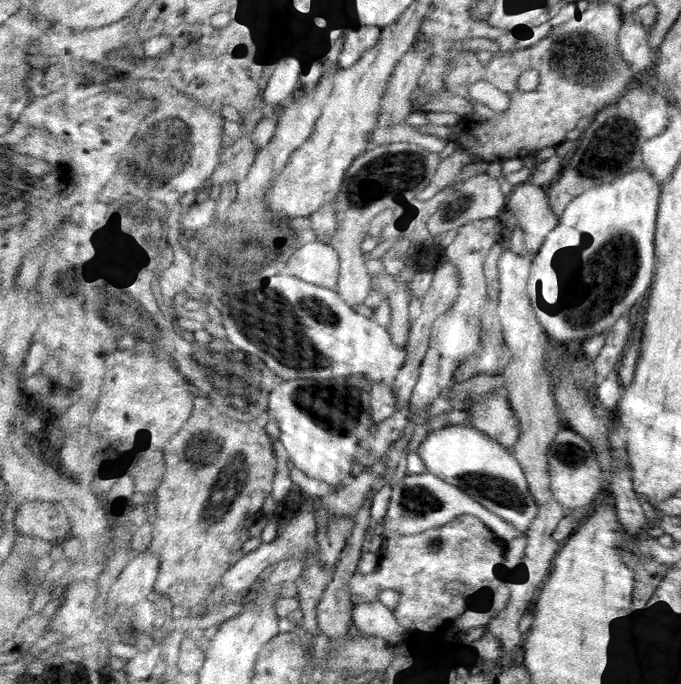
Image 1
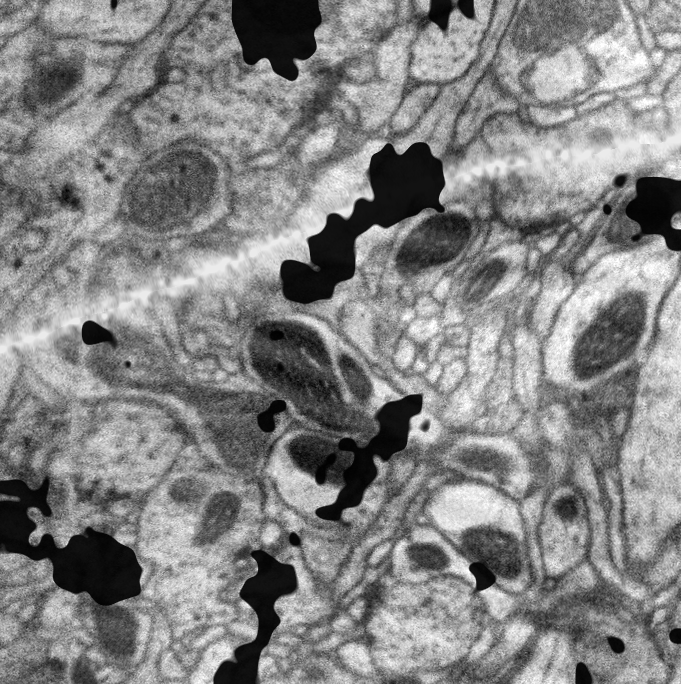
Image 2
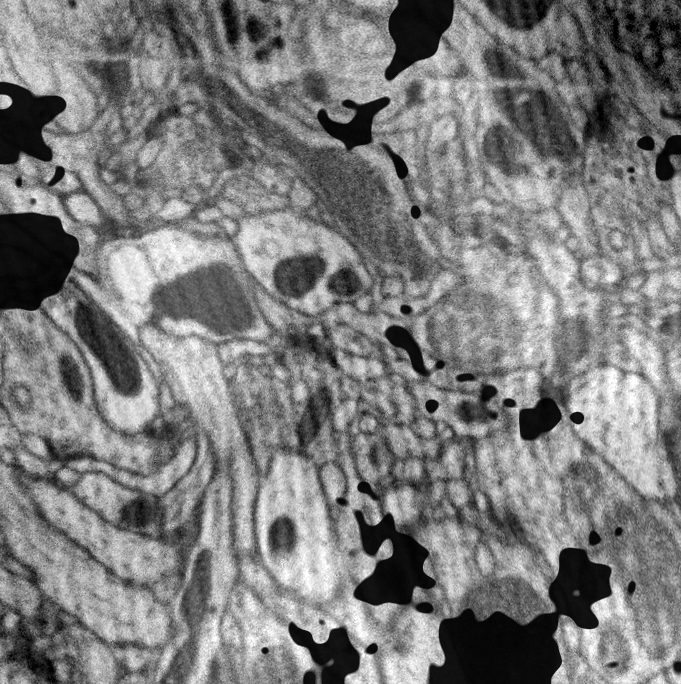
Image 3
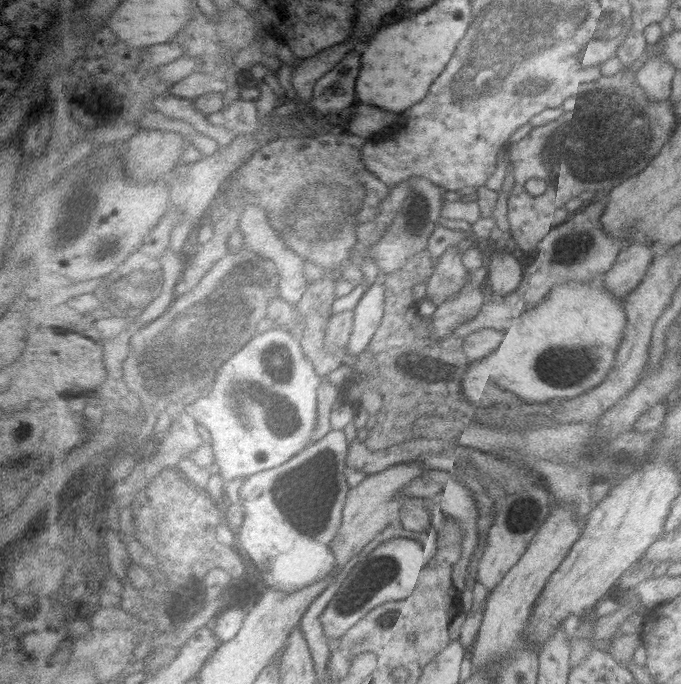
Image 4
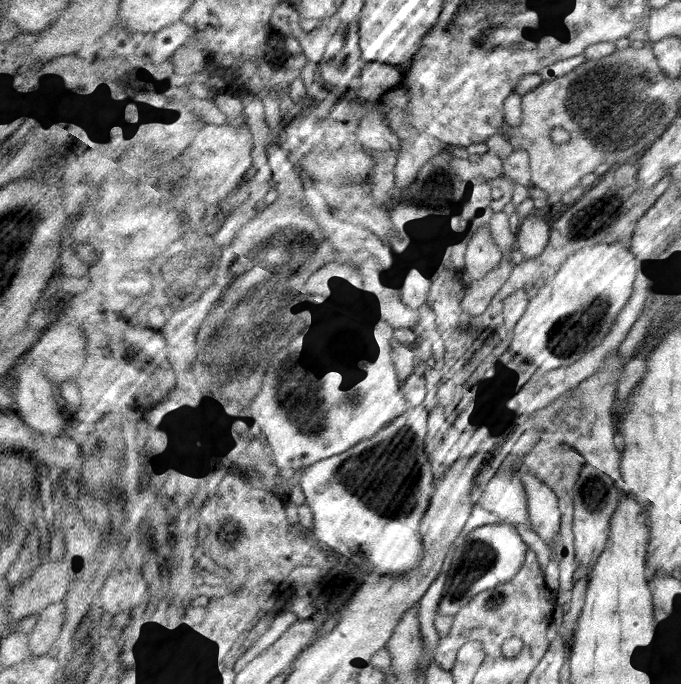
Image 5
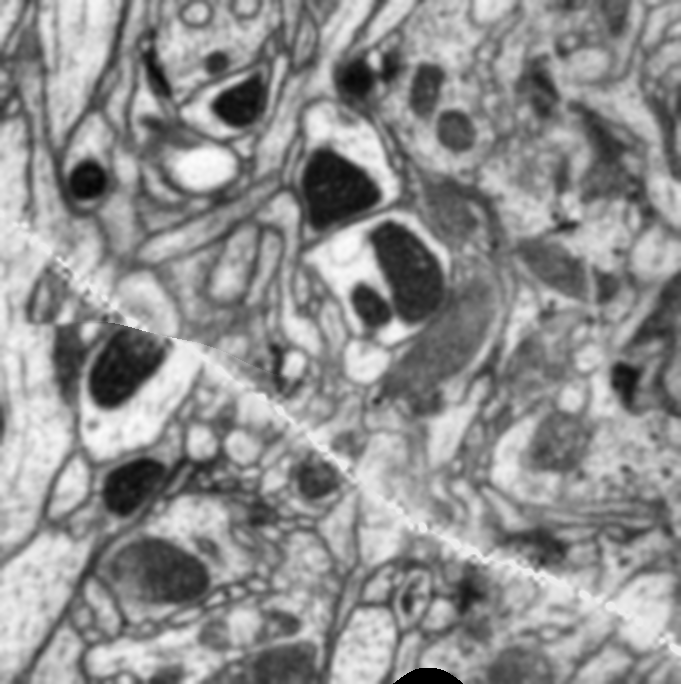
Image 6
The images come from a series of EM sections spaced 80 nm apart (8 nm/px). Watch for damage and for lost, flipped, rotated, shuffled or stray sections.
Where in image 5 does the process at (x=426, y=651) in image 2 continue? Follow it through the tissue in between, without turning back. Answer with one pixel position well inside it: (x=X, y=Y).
(x=527, y=606)

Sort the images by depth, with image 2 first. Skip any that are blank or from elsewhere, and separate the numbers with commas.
2, 1, 6, 5, 4, 3

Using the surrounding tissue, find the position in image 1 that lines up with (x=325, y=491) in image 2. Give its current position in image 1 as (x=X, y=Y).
(x=324, y=437)

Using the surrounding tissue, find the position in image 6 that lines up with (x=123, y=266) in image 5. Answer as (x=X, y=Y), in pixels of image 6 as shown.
(x=589, y=372)

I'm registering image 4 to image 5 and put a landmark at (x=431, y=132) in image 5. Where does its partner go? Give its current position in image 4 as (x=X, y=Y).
(x=421, y=171)

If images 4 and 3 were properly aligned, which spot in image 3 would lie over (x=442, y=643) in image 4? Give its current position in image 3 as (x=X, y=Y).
(x=27, y=431)

